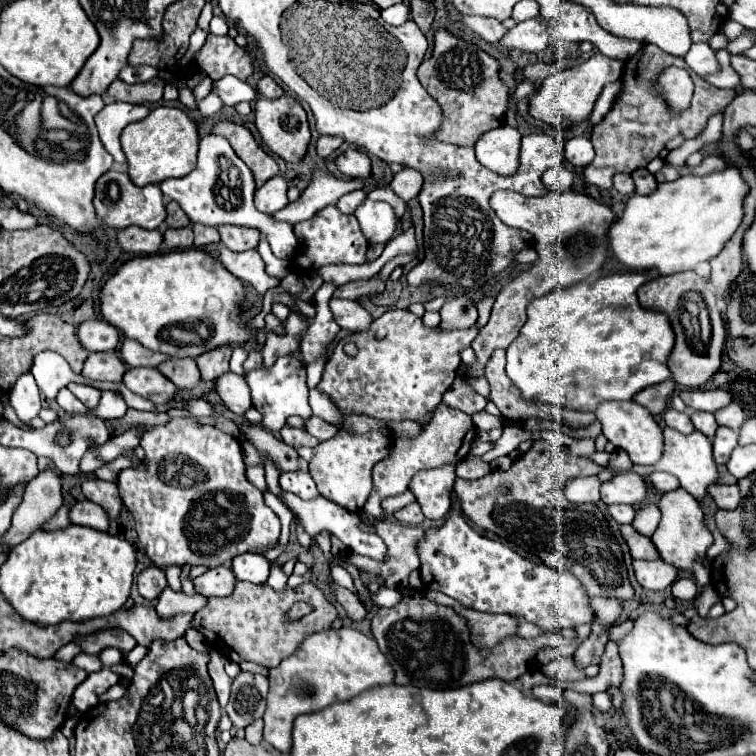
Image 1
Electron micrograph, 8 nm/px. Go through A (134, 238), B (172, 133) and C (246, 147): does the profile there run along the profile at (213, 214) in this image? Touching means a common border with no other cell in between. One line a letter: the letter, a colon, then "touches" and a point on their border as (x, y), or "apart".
A: apart
B: touches (190, 171)
C: touches (238, 156)

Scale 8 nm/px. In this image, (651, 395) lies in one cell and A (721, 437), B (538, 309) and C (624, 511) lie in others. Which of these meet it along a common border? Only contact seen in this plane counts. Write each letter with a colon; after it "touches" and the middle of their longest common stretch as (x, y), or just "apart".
A: apart
B: touches (650, 386)
C: apart

